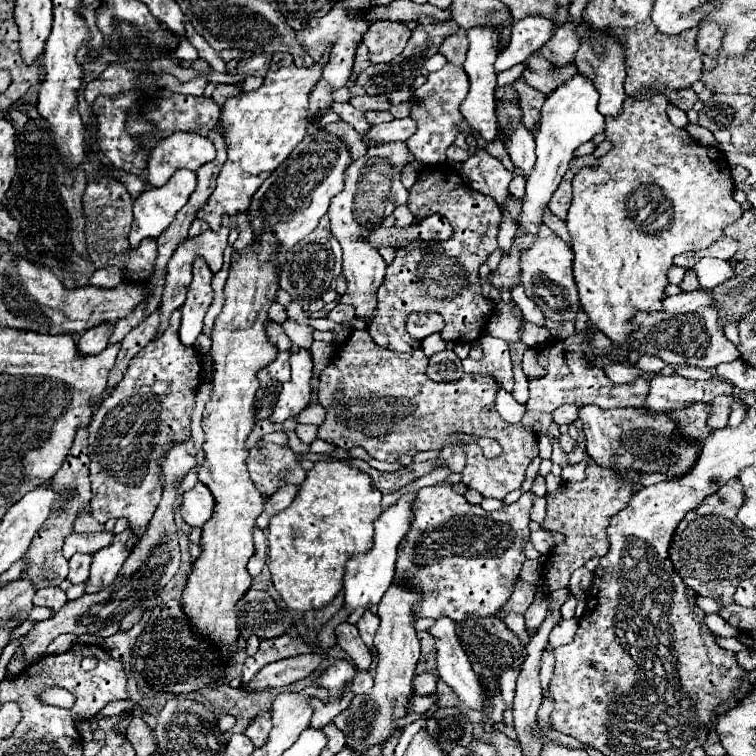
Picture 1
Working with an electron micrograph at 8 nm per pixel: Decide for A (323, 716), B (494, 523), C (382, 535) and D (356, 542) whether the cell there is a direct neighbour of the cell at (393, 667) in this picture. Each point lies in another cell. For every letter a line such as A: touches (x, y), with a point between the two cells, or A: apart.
A: touches (344, 708)
B: touches (412, 591)
C: touches (385, 592)
D: apart

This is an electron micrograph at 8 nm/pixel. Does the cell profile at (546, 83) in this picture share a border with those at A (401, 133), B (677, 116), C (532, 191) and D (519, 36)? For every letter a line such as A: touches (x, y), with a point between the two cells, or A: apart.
A: apart
B: apart
C: touches (563, 84)
D: touches (530, 56)

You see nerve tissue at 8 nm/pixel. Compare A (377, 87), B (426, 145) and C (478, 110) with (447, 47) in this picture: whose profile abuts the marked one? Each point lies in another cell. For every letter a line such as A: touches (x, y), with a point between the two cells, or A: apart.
A: touches (445, 38)
B: touches (455, 64)
C: touches (466, 48)

